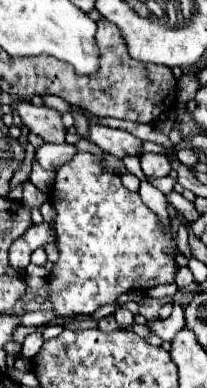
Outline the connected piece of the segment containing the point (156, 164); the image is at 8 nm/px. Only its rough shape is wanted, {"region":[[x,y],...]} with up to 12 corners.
{"region":[[143,154],[145,178],[159,178],[171,172],[161,154]]}

